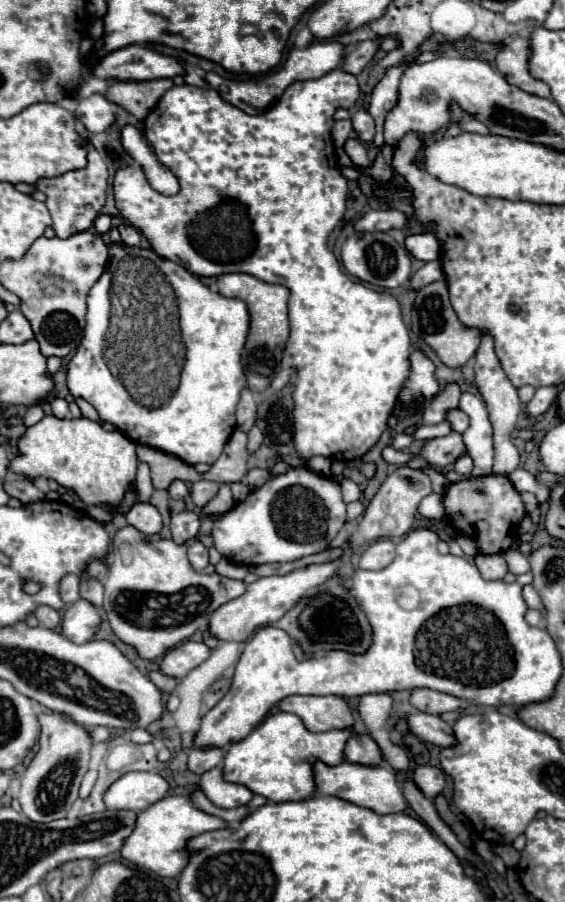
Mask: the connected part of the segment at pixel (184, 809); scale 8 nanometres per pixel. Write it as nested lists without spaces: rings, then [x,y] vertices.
[[[168,795],[138,815],[138,825],[132,837],[128,837],[128,841],[124,843],[124,849],[120,851],[120,855],[126,861],[132,861],[144,869],[158,873],[160,877],[176,877],[182,873],[182,869],[188,863],[188,849],[186,849],[188,841],[202,833],[226,829],[226,827],[228,823],[224,819],[194,807],[190,797]]]

